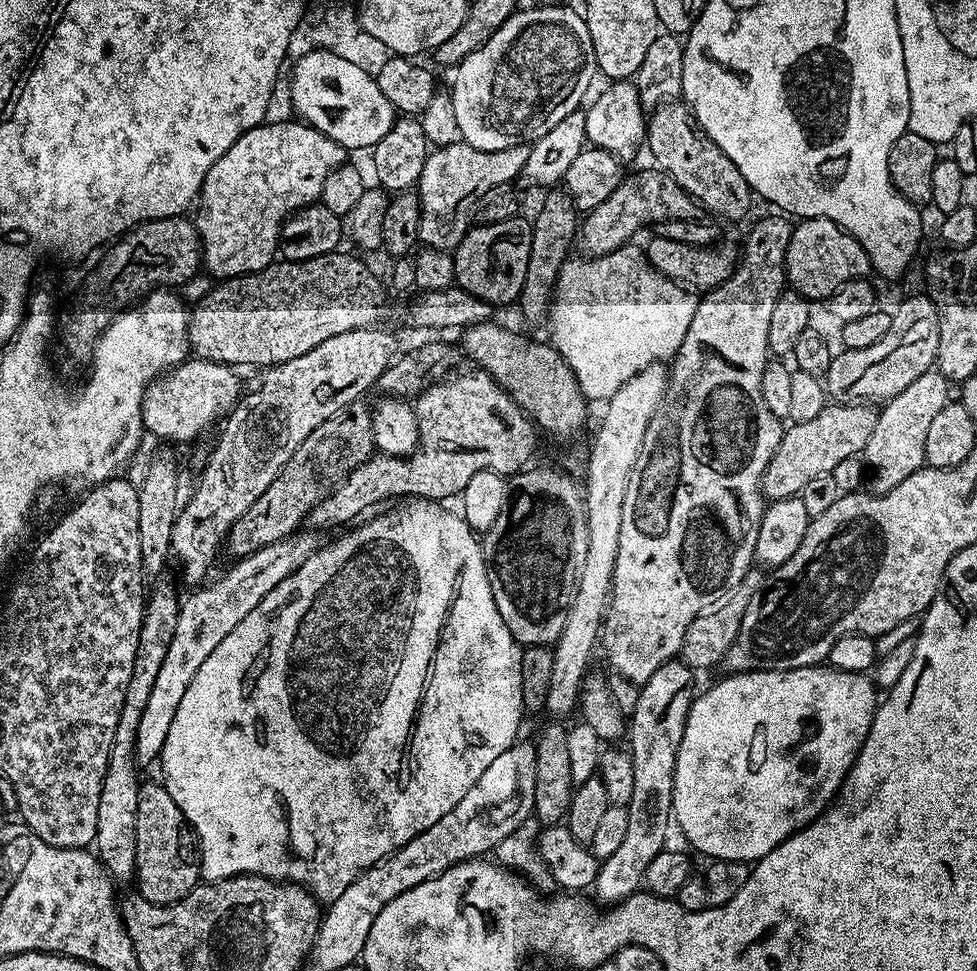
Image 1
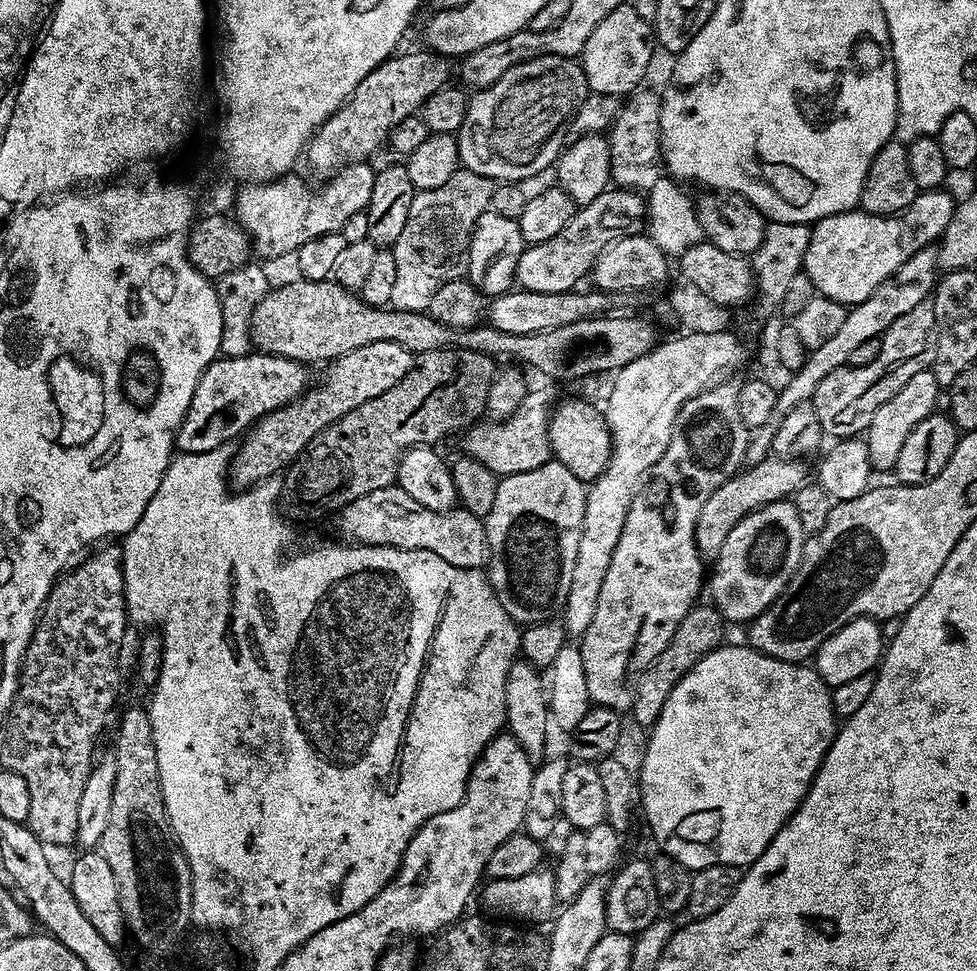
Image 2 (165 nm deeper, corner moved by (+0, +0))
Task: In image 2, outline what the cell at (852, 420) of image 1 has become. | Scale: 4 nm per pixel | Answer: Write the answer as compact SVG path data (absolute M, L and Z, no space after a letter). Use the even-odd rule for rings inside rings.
M775 454L759 460L744 471L726 481L721 488L714 490L710 498L702 506L698 516L695 542L697 550L705 561L715 561L716 555L722 550L722 542L726 542L726 534L742 522L746 514L758 510L763 504L772 504L775 500L789 499L804 483L804 468L799 459L781 458Z

